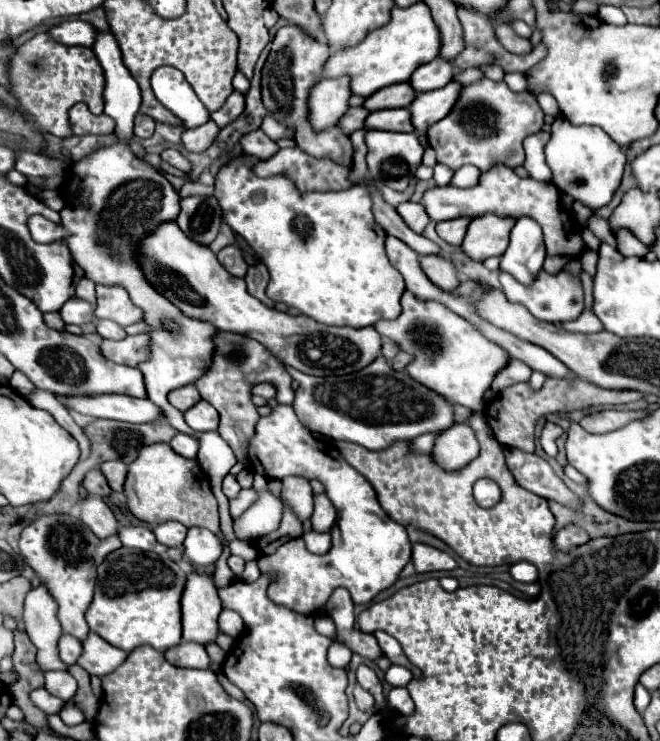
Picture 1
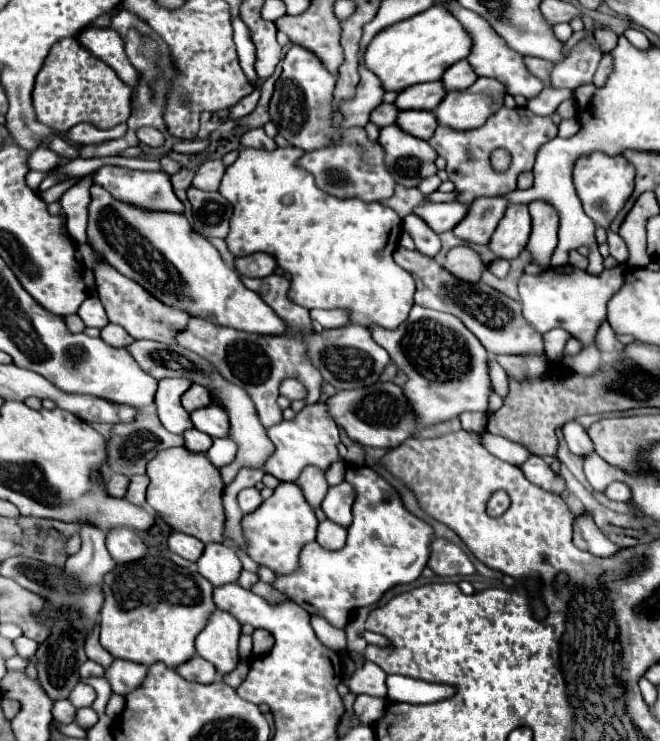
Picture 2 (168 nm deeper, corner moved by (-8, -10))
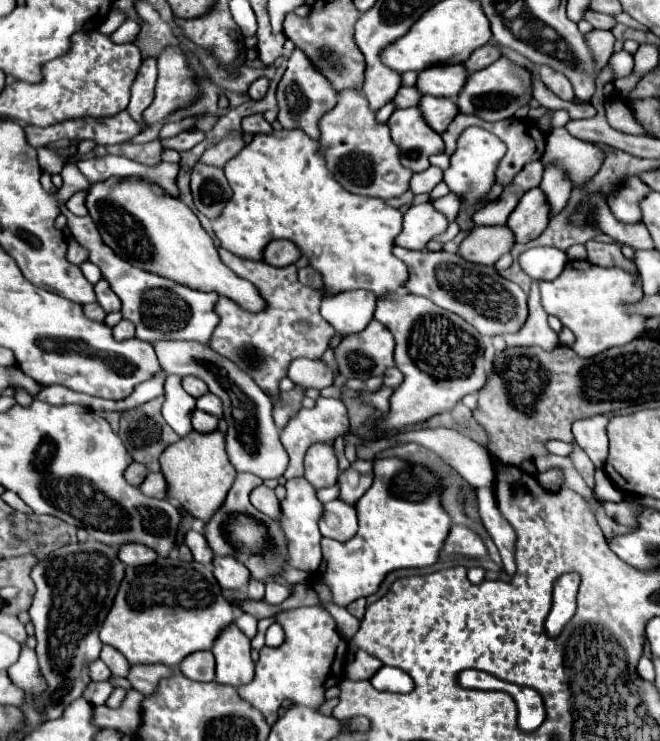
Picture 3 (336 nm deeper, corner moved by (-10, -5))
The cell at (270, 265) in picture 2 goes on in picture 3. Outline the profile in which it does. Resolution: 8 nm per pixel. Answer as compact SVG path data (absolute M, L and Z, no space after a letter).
M272 241L262 255L262 261L274 267L286 267L290 263L294 263L300 257L298 247L292 241Z

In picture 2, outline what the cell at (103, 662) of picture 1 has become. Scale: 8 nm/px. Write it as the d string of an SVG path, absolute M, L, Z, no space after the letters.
M114 660L114 664L106 670L106 680L112 684L112 690L116 694L126 696L128 692L136 690L148 674L148 666L136 664L136 662L124 662L124 660Z

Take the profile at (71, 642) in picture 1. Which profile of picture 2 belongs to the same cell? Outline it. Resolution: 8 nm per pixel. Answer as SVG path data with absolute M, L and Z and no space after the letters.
M88 660L88 662L84 662L84 664L80 666L80 676L82 676L82 678L90 678L90 676L104 676L104 668L102 668L100 664Z

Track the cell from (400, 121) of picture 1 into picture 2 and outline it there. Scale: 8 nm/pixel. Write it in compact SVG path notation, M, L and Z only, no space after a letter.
M402 110L398 114L398 120L396 124L416 136L416 138L422 138L422 140L430 140L434 130L438 128L438 122L436 122L436 114L430 112L430 110Z

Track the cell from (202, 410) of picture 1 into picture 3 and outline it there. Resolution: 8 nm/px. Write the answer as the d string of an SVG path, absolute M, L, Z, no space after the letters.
M206 393L204 397L200 397L196 401L196 409L204 411L204 413L210 413L210 415L214 415L218 419L222 419L222 401L216 395L212 395L212 393Z

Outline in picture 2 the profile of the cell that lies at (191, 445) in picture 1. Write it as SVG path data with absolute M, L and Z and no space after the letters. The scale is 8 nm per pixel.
M190 428L184 432L184 440L186 440L186 448L192 452L208 452L208 448L212 446L212 438L196 428Z

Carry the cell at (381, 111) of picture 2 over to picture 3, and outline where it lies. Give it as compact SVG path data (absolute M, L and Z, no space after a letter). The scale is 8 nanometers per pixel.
M400 87L394 97L394 105L396 105L396 109L408 109L408 107L418 105L420 97L422 95L416 91L416 87Z

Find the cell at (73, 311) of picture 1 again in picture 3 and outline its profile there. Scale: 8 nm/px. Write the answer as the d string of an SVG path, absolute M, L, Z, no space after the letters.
M100 279L100 281L94 285L94 293L96 293L98 305L100 305L106 313L120 311L120 299L114 295L114 291L110 289L110 285L108 285L104 279Z

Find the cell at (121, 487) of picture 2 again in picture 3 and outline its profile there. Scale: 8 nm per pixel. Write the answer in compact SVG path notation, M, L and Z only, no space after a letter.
M132 463L128 469L126 469L126 473L124 473L124 477L126 477L126 481L130 483L130 485L134 485L134 487L138 487L140 483L142 483L142 479L146 477L146 467L142 465L142 463Z

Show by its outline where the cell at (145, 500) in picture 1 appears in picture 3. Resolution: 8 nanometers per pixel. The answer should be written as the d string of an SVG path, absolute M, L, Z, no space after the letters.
M192 431L190 435L182 437L178 443L164 449L160 467L162 475L166 477L168 499L176 499L188 515L204 523L210 521L210 517L214 517L214 513L222 507L222 501L226 499L226 493L236 477L236 471L224 451L224 435L220 431L206 435Z

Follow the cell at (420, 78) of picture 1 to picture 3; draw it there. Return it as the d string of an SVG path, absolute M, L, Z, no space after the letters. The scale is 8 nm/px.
M482 45L482 49L476 49L466 61L464 61L464 67L468 73L474 73L474 71L480 71L484 69L486 65L494 63L496 59L500 57L498 49L494 45Z

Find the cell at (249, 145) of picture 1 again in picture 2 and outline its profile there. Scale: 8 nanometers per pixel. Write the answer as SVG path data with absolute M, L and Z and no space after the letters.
M254 128L254 130L244 132L240 138L240 144L248 146L248 148L266 148L266 150L272 150L276 146L274 140L268 138L262 128Z

